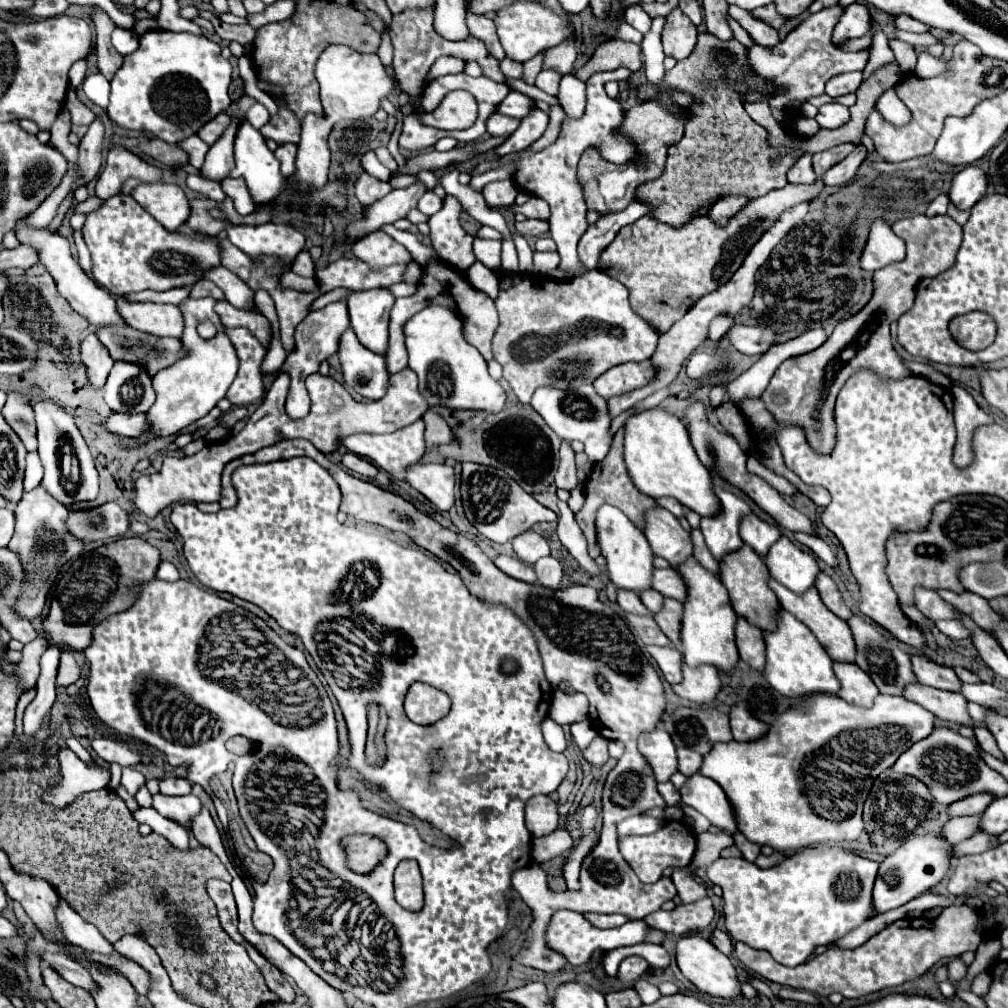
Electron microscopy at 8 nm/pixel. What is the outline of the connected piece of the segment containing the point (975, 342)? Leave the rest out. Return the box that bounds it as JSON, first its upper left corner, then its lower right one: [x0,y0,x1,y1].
[949,313,997,351]

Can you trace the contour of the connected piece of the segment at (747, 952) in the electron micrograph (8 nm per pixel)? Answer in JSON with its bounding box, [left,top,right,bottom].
[735,905,983,999]

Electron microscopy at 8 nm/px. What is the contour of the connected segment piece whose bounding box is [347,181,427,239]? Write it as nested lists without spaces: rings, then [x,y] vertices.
[[[417,181],[405,189],[393,189],[383,199],[375,201],[361,221],[349,225],[349,229],[347,229],[349,239],[359,239],[367,233],[377,231],[385,223],[395,223],[397,219],[405,219],[407,213],[417,207],[417,201],[423,197],[425,191],[427,191],[427,187],[421,181]]]

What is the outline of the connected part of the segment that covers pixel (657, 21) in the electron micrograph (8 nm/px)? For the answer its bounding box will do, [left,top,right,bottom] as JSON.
[641,17,665,83]

